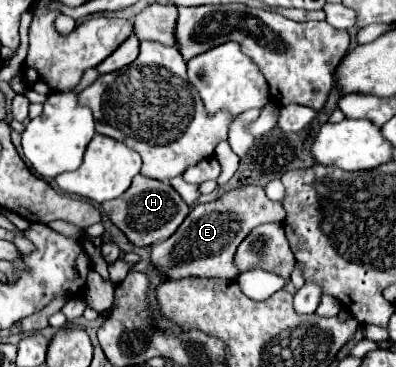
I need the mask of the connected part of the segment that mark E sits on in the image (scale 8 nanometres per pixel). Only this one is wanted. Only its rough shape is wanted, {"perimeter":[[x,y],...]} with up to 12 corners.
{"perimeter":[[262,187],[198,203],[150,263],[170,281],[224,277],[250,229],[283,222]]}

